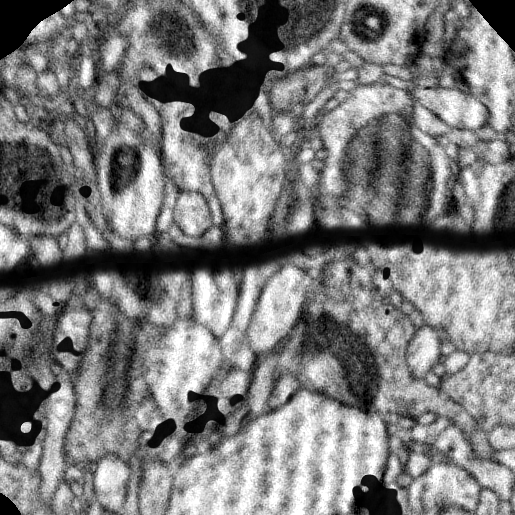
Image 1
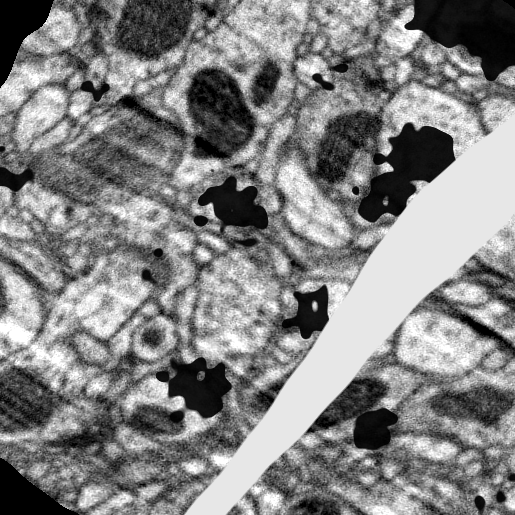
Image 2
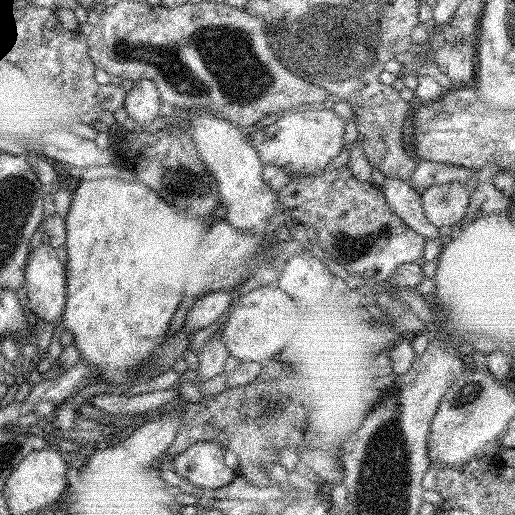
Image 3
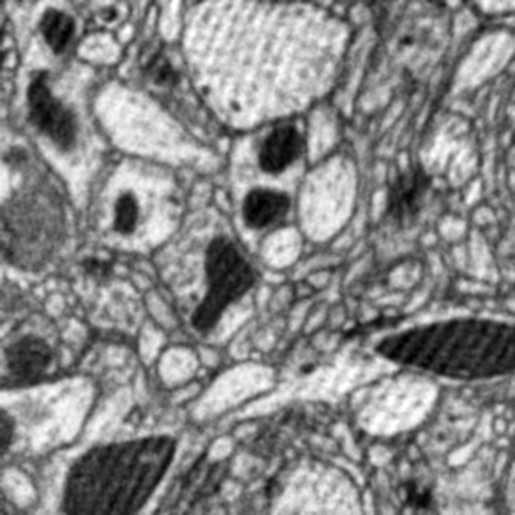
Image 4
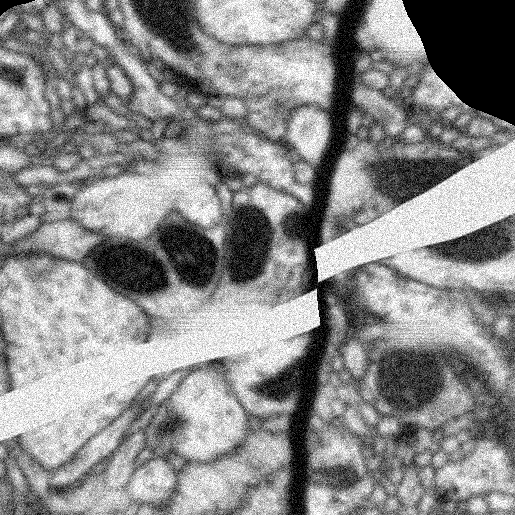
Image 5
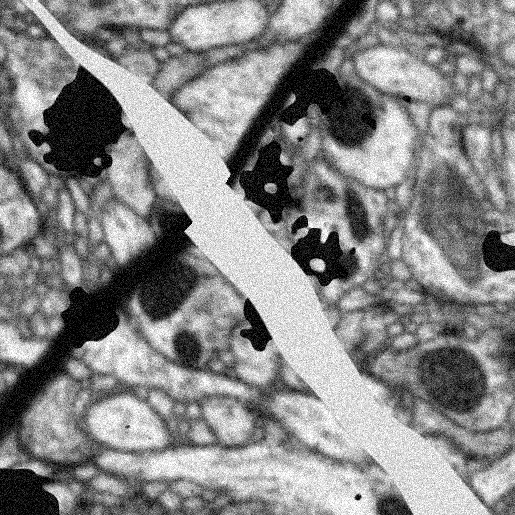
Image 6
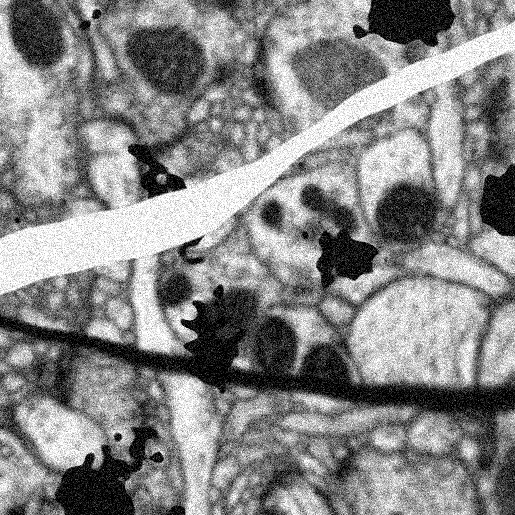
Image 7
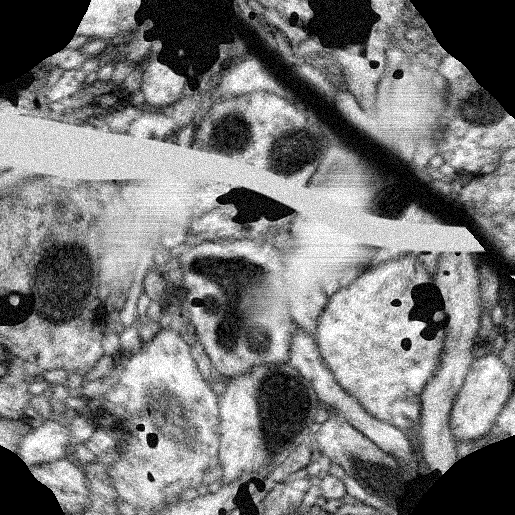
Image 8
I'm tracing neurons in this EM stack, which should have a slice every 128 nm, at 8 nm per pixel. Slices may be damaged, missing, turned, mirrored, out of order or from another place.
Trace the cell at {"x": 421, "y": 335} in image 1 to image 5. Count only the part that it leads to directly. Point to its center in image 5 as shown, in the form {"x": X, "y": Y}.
{"x": 150, "y": 480}

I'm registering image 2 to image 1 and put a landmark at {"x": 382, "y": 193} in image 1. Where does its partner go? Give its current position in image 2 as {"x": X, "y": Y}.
{"x": 138, "y": 157}

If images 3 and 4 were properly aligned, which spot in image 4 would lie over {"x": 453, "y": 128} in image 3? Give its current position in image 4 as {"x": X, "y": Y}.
{"x": 100, "y": 364}

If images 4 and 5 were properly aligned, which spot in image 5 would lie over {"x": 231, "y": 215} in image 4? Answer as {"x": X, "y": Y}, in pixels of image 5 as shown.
{"x": 222, "y": 281}

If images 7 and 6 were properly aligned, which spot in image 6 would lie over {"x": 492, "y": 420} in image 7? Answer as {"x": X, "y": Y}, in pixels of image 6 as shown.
{"x": 148, "y": 34}

